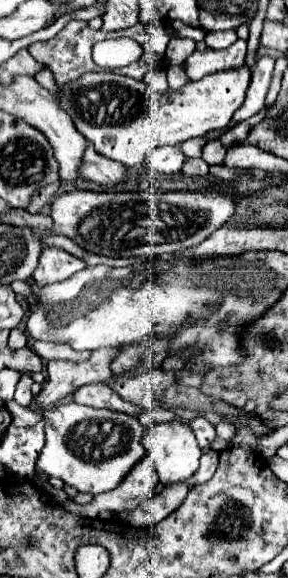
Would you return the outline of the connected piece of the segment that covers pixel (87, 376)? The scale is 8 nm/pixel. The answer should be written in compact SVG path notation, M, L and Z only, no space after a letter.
M97 349L91 353L89 361L49 361L47 373L49 381L33 397L33 409L47 409L61 403L69 393L73 395L81 385L103 383L111 377L109 361L115 357L117 349Z

